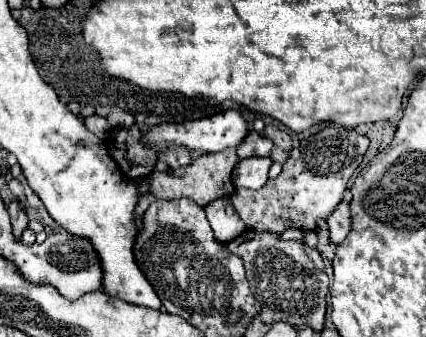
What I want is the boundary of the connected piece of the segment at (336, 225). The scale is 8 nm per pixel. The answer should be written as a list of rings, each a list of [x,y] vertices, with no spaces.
[[[345,200],[339,202],[339,206],[329,214],[327,224],[329,224],[329,232],[331,232],[331,242],[333,244],[343,242],[343,238],[351,230],[351,214],[349,214],[349,204]]]

